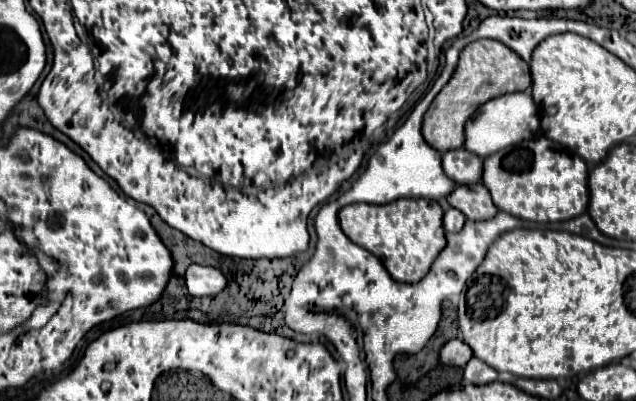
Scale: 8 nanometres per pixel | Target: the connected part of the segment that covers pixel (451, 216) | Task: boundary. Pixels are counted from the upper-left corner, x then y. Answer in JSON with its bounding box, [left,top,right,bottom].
[443,208,465,232]

